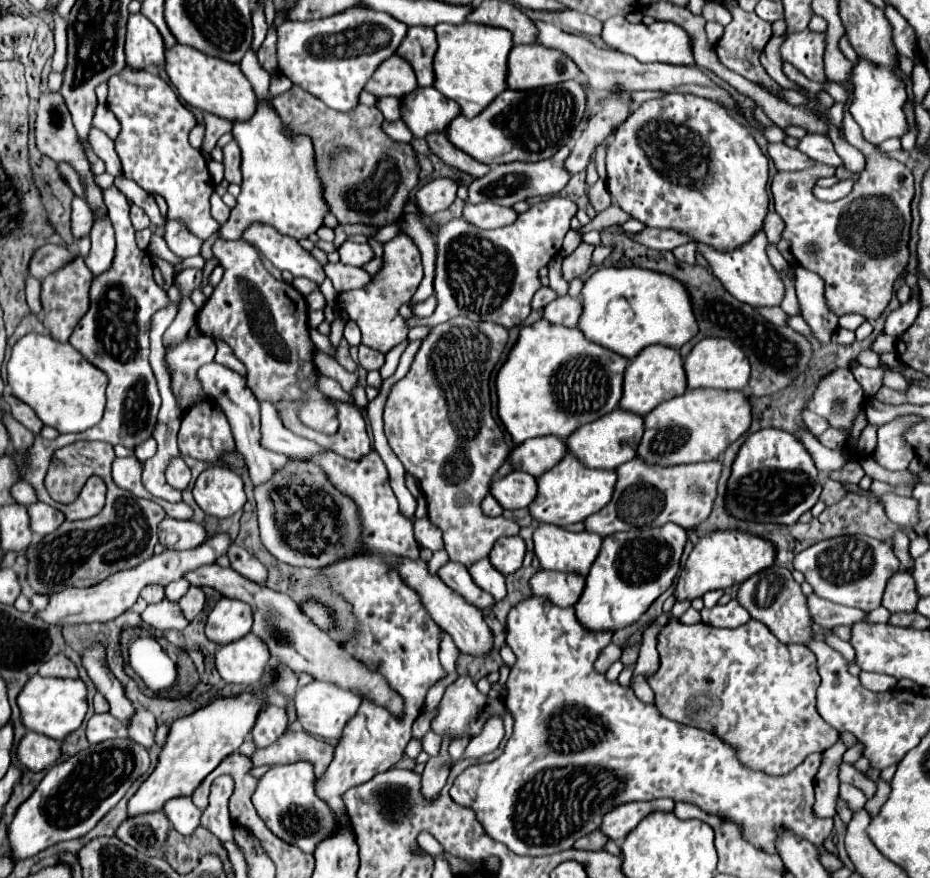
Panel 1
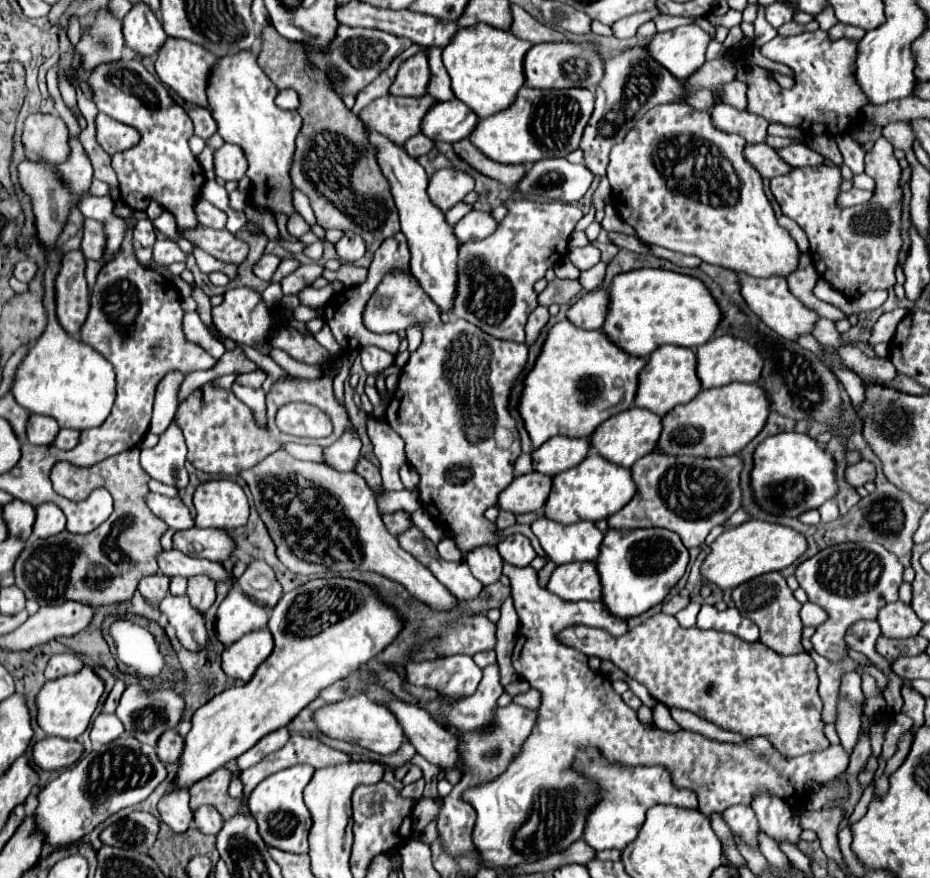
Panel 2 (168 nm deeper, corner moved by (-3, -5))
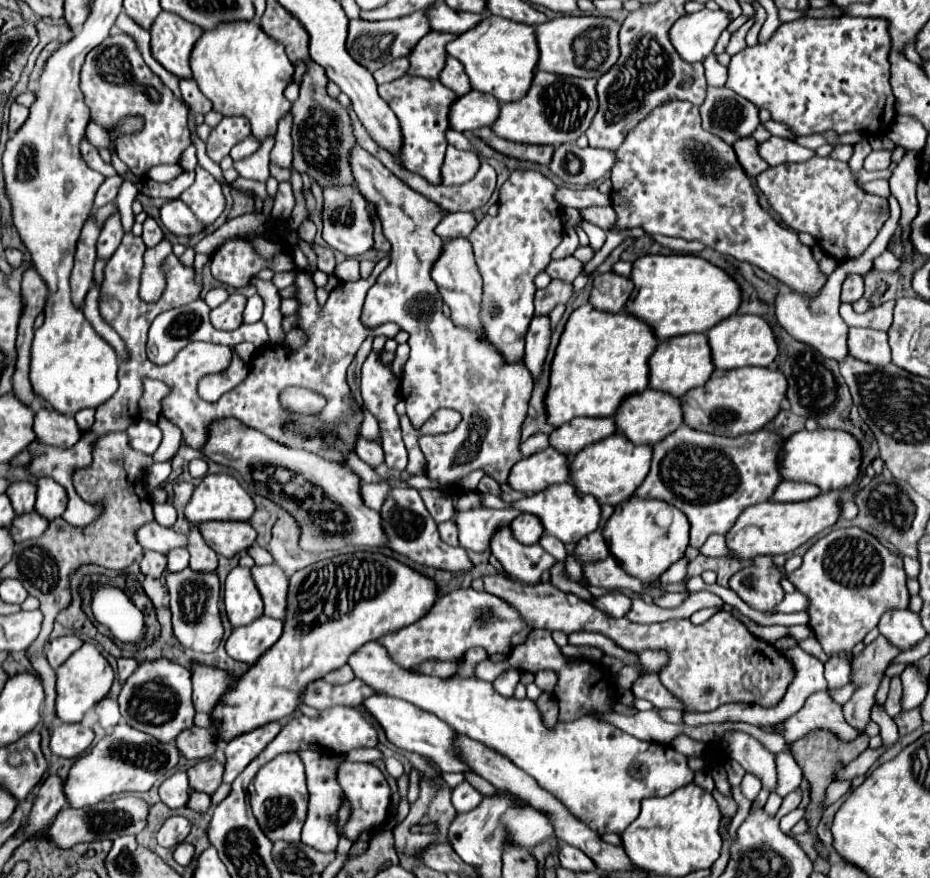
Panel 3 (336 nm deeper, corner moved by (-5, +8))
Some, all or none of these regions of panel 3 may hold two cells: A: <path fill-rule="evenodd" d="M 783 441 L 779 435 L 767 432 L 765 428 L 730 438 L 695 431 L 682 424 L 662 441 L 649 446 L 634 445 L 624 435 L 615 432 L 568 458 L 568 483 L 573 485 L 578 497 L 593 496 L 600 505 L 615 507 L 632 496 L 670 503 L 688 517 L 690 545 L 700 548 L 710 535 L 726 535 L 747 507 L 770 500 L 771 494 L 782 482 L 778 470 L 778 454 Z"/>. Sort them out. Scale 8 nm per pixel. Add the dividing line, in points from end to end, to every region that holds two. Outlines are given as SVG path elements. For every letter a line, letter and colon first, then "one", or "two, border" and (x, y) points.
A: two, border (652, 446), (648, 470), (642, 482), (632, 493), (633, 495)

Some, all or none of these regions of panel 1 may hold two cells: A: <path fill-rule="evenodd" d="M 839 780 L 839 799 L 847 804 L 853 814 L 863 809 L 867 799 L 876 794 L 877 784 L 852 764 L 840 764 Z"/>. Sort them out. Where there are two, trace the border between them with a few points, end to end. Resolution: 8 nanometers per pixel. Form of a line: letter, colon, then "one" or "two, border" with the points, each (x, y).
A: two, border (841, 782), (849, 783), (856, 787), (866, 800)

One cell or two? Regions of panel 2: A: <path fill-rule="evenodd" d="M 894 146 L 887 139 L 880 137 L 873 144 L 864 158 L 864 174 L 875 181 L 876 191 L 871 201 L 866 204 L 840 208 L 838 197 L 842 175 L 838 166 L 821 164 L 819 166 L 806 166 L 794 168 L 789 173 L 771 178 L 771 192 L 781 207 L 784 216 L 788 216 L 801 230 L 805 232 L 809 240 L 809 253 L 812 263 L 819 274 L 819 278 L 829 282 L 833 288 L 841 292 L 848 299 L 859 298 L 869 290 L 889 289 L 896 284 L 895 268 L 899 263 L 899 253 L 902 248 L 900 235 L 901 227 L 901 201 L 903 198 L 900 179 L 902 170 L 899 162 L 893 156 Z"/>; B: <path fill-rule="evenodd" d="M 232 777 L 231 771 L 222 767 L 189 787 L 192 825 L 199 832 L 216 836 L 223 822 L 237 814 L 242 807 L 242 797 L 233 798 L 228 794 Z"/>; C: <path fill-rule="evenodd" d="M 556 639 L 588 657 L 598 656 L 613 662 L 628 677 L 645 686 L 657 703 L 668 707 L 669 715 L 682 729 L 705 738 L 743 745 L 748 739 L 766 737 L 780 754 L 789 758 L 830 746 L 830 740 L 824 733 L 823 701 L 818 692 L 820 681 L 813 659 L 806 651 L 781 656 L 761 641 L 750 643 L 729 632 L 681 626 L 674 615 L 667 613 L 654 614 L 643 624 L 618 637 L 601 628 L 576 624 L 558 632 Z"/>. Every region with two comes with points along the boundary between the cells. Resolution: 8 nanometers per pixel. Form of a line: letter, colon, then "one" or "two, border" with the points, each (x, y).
A: one
B: two, border (193, 811), (200, 805), (208, 804), (224, 820)
C: two, border (668, 707), (675, 706), (693, 711), (713, 724), (735, 731), (747, 739)

